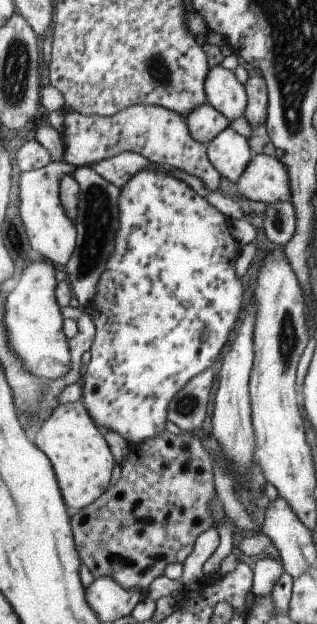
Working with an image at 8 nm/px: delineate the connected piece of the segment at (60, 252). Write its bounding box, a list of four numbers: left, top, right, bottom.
[18,162,76,268]

